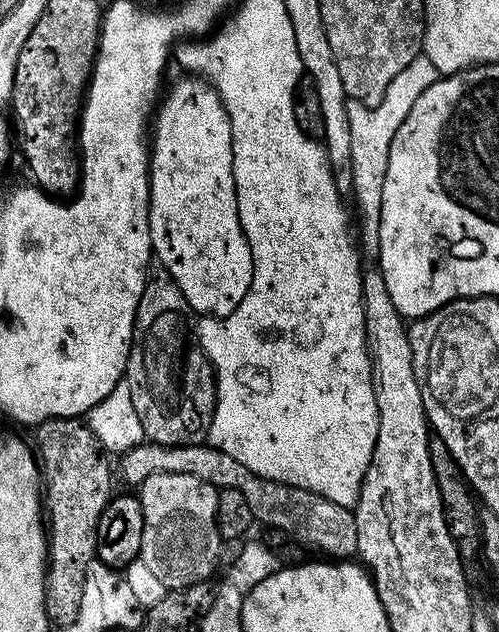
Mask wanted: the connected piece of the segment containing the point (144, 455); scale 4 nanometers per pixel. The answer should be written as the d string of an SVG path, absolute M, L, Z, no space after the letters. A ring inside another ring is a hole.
M143 440L127 450L117 459L116 470L122 473L122 478L130 488L141 487L148 476L157 474L183 474L196 476L196 480L204 480L208 484L224 488L236 488L248 500L248 508L252 508L252 516L259 523L272 526L296 543L312 548L317 547L330 558L346 560L358 551L356 520L353 511L346 506L336 504L326 497L320 497L307 489L296 488L276 480L268 480L264 476L256 476L240 460L232 460L228 452L220 452L209 444L197 446L161 446L149 440ZM118 462L118 466L117 466Z

